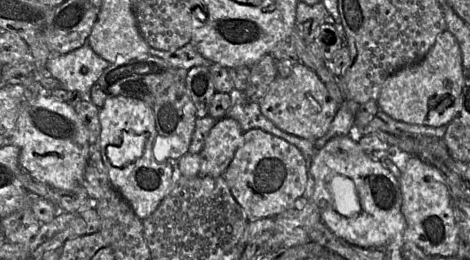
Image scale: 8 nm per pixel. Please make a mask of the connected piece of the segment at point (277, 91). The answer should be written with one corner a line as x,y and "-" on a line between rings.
302,63
293,65
287,78
276,77
259,101
262,114
282,131
315,141
323,137
339,108
316,72

